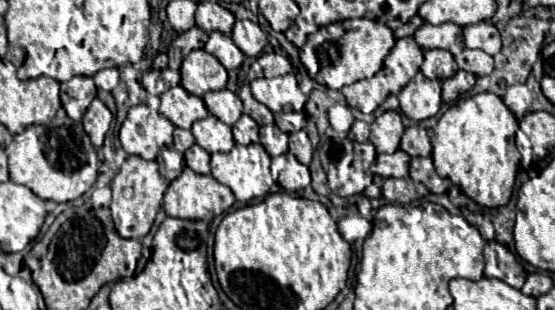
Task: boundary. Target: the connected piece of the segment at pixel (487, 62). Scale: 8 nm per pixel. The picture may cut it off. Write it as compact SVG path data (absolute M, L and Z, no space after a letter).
M463 49L457 57L455 57L459 69L473 73L477 77L489 75L493 71L493 57L487 55L485 51L479 49Z

